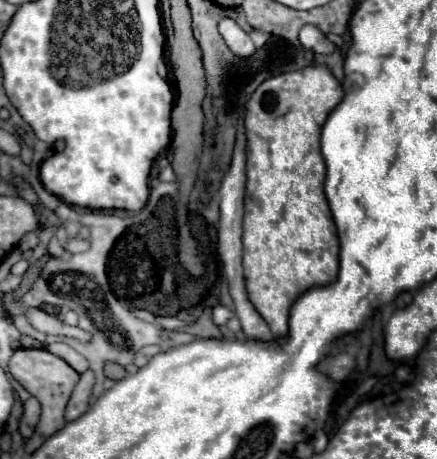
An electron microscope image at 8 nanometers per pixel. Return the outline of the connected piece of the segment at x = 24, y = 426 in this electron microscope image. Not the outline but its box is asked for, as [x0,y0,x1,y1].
[20,398,40,436]

